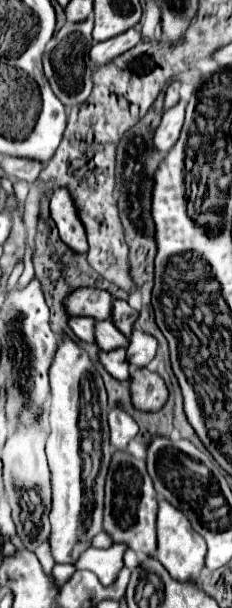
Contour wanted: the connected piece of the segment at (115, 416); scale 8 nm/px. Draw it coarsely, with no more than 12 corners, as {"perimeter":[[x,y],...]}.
{"perimeter":[[120,406],[108,414],[112,446],[126,450],[138,424]]}

